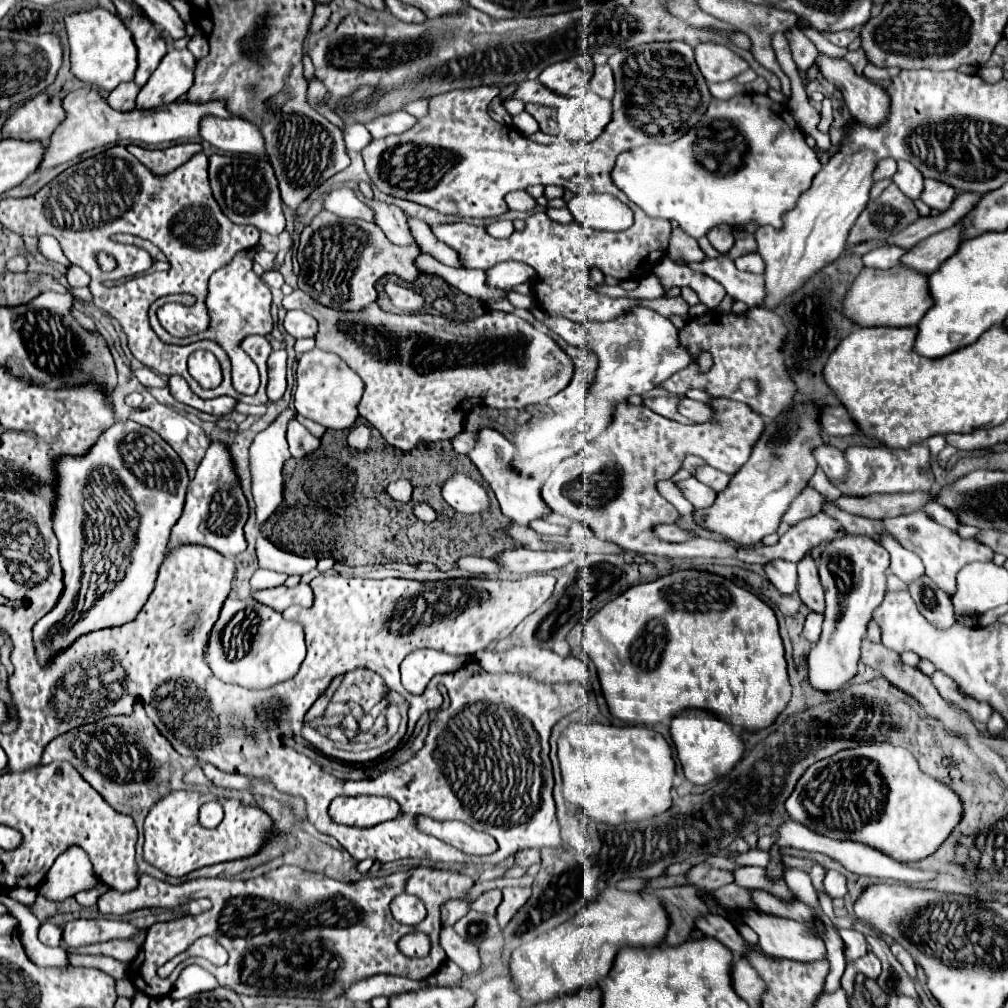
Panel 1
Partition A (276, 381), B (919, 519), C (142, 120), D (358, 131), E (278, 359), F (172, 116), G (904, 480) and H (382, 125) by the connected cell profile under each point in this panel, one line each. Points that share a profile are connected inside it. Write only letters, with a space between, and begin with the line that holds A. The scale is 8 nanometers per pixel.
A E
B
C F
D
G
H

